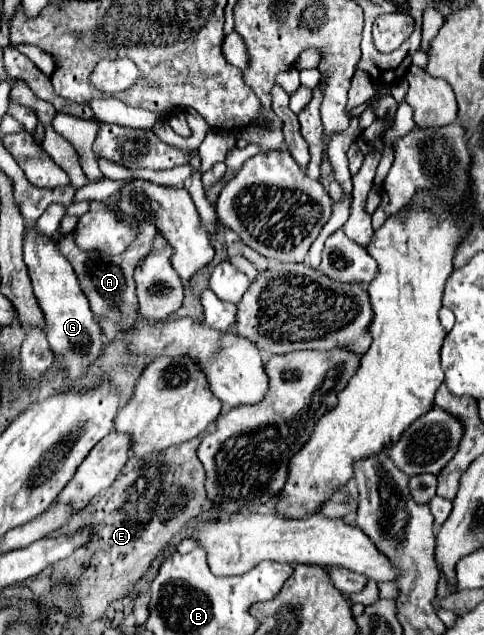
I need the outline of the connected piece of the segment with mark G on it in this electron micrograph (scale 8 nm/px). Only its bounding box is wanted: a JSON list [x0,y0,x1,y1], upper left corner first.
[24,225,104,379]

